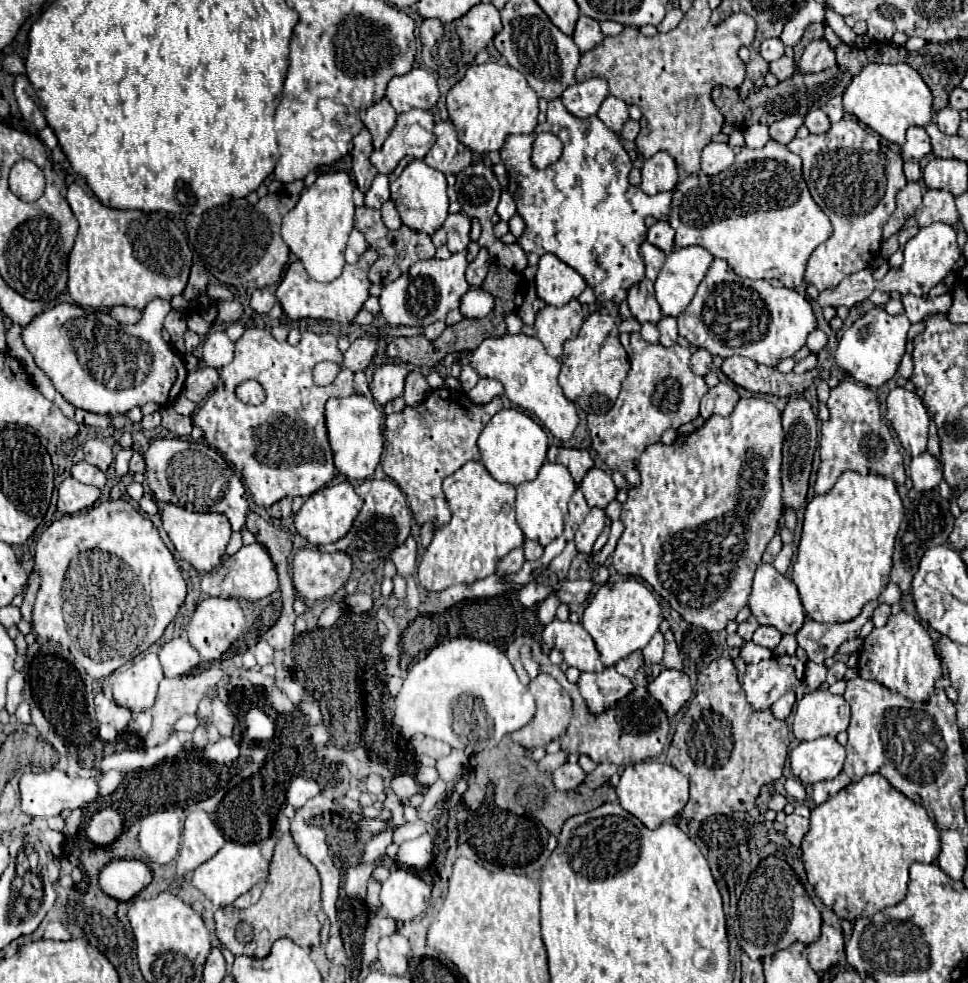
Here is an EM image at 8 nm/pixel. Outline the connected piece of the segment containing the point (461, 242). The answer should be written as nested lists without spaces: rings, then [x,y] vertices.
[[[449,214],[445,224],[447,232],[447,248],[449,252],[461,252],[469,244],[469,228],[471,228],[471,218],[467,214]]]

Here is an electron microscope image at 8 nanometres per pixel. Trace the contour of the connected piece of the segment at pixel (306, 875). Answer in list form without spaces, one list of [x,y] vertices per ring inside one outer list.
[[[283,834],[281,840],[275,846],[275,854],[271,860],[271,868],[269,868],[269,878],[267,878],[267,886],[259,898],[257,904],[249,906],[249,908],[235,908],[235,906],[225,906],[219,908],[215,912],[215,922],[217,922],[217,938],[219,942],[231,950],[235,956],[245,954],[245,956],[257,956],[263,958],[269,954],[273,942],[281,936],[291,938],[295,944],[299,946],[319,946],[319,932],[321,932],[321,922],[317,920],[317,912],[321,910],[321,880],[319,880],[319,872],[317,868],[299,852],[295,840],[291,838],[291,834]]]

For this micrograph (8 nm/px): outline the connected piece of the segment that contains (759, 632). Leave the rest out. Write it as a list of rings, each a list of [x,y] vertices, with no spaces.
[[[759,626],[753,634],[753,642],[759,644],[759,646],[765,646],[765,648],[775,648],[779,642],[781,642],[781,632],[771,628],[771,626]]]

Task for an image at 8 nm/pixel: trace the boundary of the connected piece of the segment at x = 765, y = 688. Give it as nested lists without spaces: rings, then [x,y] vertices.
[[[773,656],[759,664],[747,664],[743,690],[755,710],[767,710],[785,692],[797,690],[803,682],[805,664],[797,656]]]

